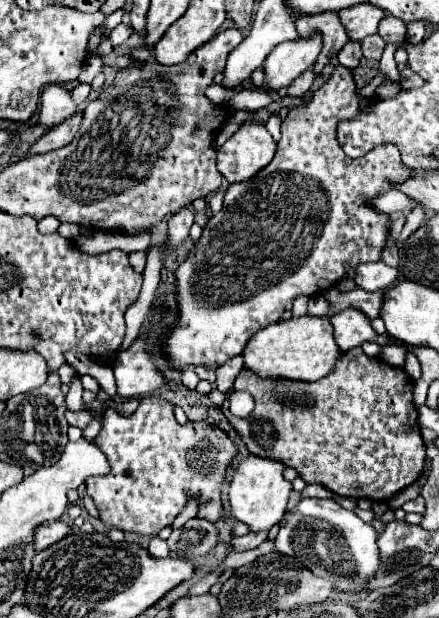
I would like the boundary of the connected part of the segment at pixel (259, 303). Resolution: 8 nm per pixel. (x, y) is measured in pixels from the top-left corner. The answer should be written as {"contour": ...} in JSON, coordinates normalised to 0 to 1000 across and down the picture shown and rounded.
{"contour":[[[765,107],[756,126],[715,152],[711,165],[697,168],[697,172],[688,172],[688,175],[661,178],[656,188],[642,194],[642,227],[633,230],[633,243],[629,243],[624,259],[606,272],[597,272],[574,291],[560,291],[551,298],[524,298],[519,301],[515,317],[510,317],[506,340],[474,356],[474,362],[465,366],[465,375],[460,375],[451,395],[433,405],[433,411],[424,414],[424,421],[401,437],[401,498],[405,498],[405,518],[401,518],[396,531],[383,534],[378,540],[369,540],[369,547],[364,547],[369,573],[378,573],[378,579],[387,583],[387,589],[392,589],[396,599],[419,599],[428,592],[469,592],[469,595],[492,599],[497,592],[506,592],[524,579],[542,576],[556,566],[556,560],[560,560],[560,553],[565,553],[565,547],[574,540],[583,540],[588,534],[597,534],[610,524],[633,521],[642,515],[642,508],[665,498],[665,485],[674,479],[683,479],[683,476],[692,476],[692,479],[733,476],[747,466],[756,466],[788,443],[784,424],[793,424],[802,434],[811,434],[815,427],[866,421],[866,408],[870,408],[870,401],[879,395],[879,382],[884,382],[884,372],[879,372],[884,350],[856,343],[834,327],[843,320],[852,320],[856,314],[866,314],[866,311],[893,307],[893,298],[929,291],[934,288],[934,275],[925,275],[916,269],[911,246],[902,236],[856,236],[847,246],[838,246],[834,252],[811,256],[811,259],[806,256],[793,256],[784,249],[784,243],[770,236],[770,227],[765,227],[765,204],[770,204],[770,197],[779,191],[806,191],[811,184],[815,184],[815,155],[811,155],[811,136],[802,129],[802,120],[784,107]]]}

